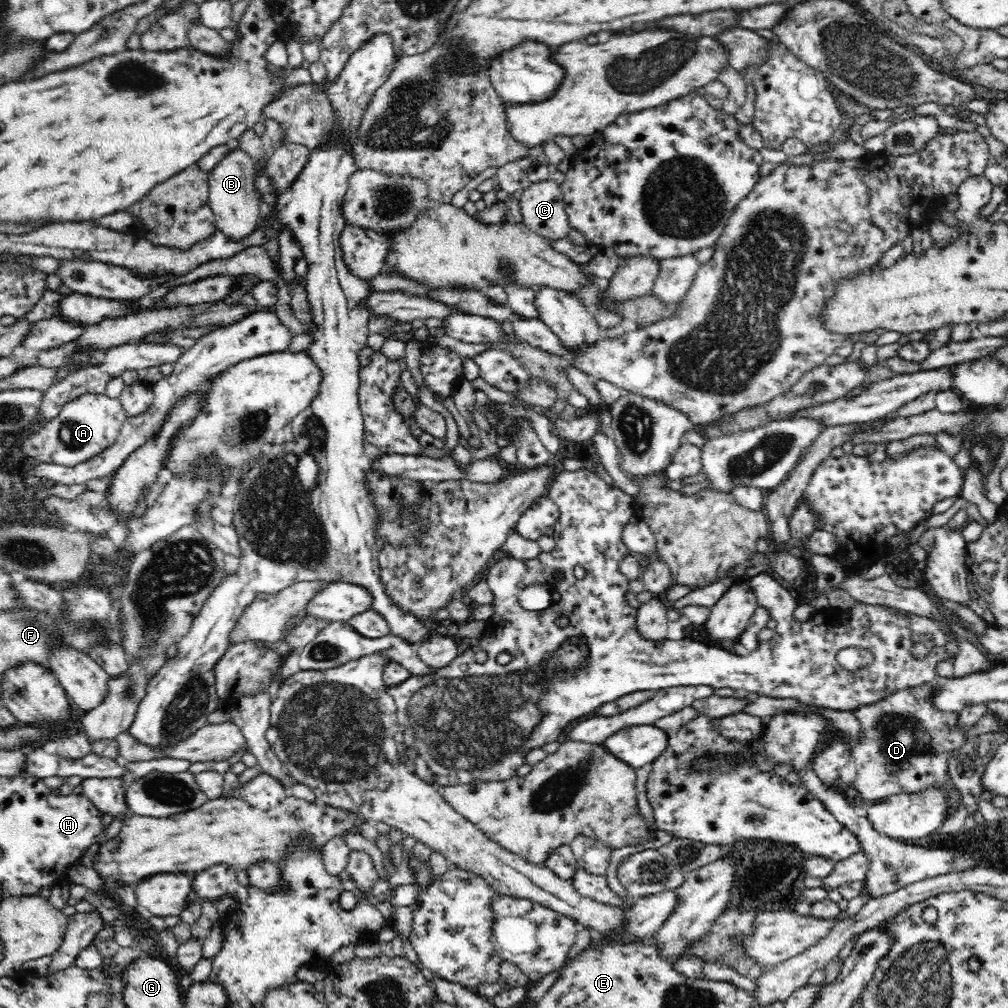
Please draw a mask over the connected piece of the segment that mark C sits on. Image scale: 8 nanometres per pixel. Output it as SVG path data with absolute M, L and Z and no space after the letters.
M551 179L538 181L519 193L522 222L546 239L566 238L571 226L560 185Z

